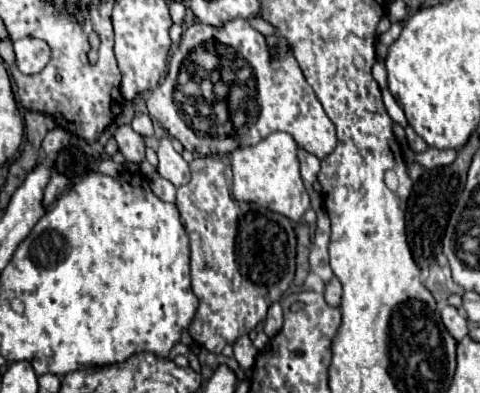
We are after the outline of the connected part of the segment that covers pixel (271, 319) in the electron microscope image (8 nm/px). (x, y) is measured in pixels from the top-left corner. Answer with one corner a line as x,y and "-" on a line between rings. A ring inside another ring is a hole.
271,303
269,311
267,311
267,319
265,319
265,335
273,337
283,325
283,313
281,313
281,305
279,303

